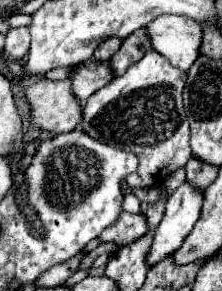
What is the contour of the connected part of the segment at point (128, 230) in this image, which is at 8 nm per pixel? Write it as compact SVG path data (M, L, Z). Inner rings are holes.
M122 211L120 219L102 231L98 237L102 243L116 243L116 245L128 245L136 239L140 239L148 231L148 223L144 223L144 213L128 213Z

